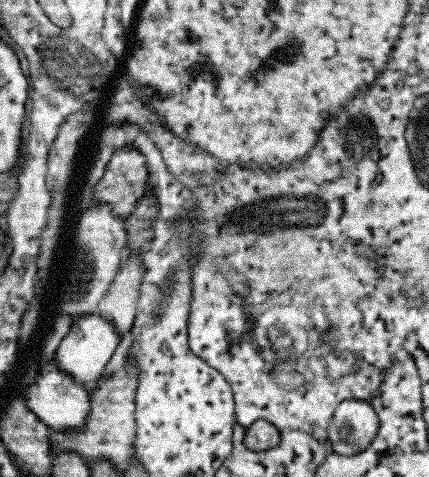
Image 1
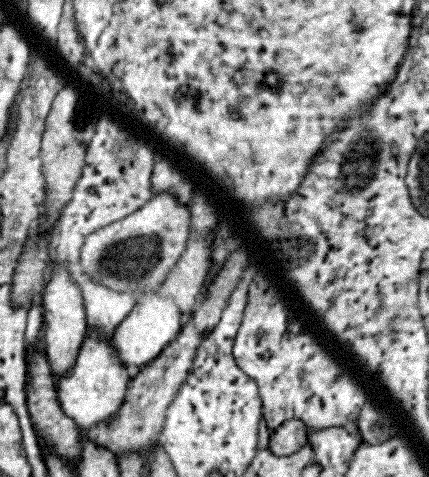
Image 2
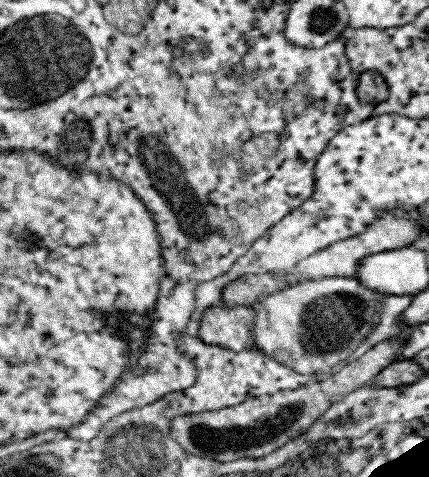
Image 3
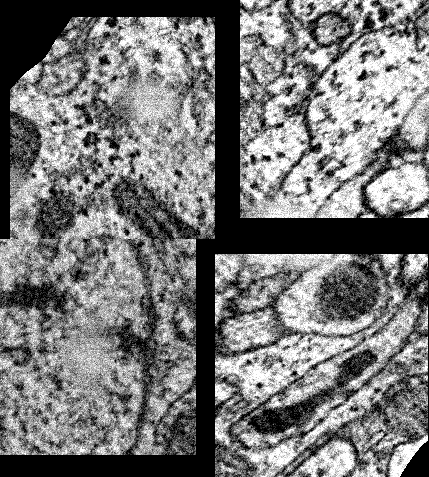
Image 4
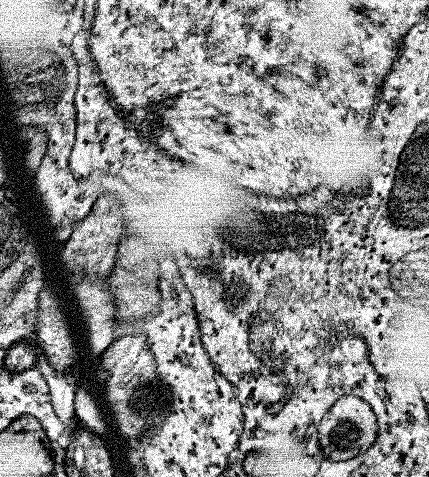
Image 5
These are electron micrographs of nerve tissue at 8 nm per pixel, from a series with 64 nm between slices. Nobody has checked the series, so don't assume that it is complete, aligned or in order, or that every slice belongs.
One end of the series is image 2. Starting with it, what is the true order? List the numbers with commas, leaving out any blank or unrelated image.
2, 1, 4, 3, 5

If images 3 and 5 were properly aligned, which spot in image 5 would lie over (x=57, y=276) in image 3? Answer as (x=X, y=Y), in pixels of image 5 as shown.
(x=224, y=73)

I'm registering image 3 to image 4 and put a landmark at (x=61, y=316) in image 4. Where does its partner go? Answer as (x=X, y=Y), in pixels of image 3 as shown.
(x=52, y=269)

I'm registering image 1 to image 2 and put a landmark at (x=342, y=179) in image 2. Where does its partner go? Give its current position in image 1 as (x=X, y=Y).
(x=348, y=141)

